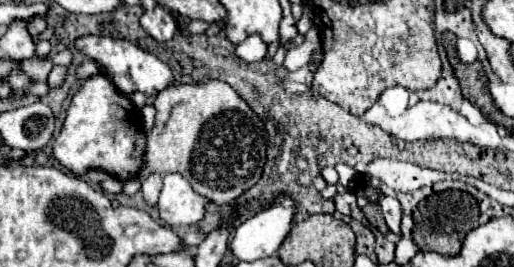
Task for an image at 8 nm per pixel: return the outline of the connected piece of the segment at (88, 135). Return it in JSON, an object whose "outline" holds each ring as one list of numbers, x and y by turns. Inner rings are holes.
{"outline":[[92,75,70,103,64,127,54,141,54,157,74,175,84,175,88,169,102,169,112,177,126,181,140,171,144,137,140,111,132,101,104,75]]}

